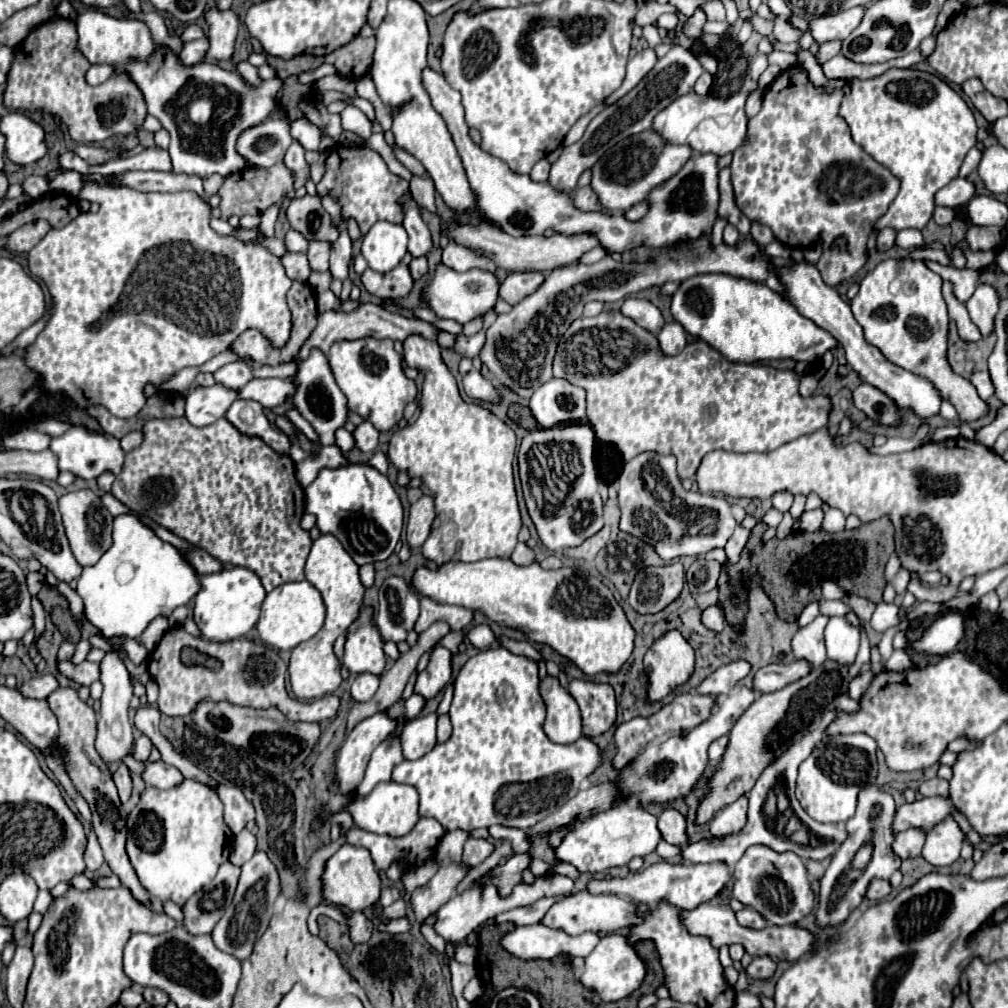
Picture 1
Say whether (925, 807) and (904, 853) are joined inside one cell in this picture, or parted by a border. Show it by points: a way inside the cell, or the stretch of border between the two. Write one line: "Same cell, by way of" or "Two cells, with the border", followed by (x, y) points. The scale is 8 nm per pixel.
Two cells, with the border (894, 836), (897, 836), (899, 833), (903, 833), (903, 831), (909, 831), (909, 829), (921, 829), (921, 831), (923, 831), (924, 834), (926, 834)

